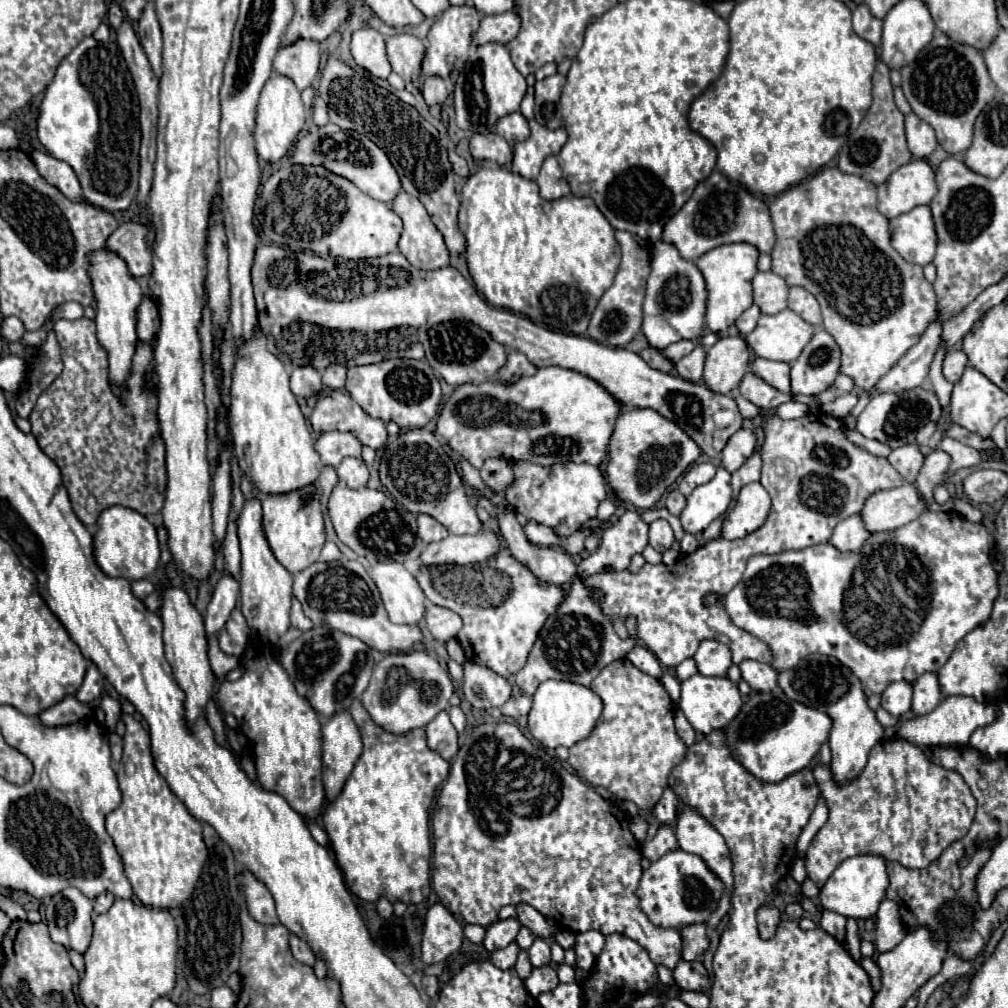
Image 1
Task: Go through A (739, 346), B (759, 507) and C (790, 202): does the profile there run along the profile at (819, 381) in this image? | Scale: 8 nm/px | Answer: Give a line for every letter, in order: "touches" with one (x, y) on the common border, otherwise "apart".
A: apart
B: apart
C: touches (836, 344)

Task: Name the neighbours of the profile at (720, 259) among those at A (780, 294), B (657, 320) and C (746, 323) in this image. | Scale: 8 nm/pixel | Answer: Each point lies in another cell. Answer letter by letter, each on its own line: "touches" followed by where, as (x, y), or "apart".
A: touches (752, 287)
B: touches (706, 290)
C: touches (742, 313)

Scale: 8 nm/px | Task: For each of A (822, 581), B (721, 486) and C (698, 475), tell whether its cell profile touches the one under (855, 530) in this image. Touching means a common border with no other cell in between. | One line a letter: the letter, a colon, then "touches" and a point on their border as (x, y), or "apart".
A: touches (851, 550)
B: apart
C: apart

